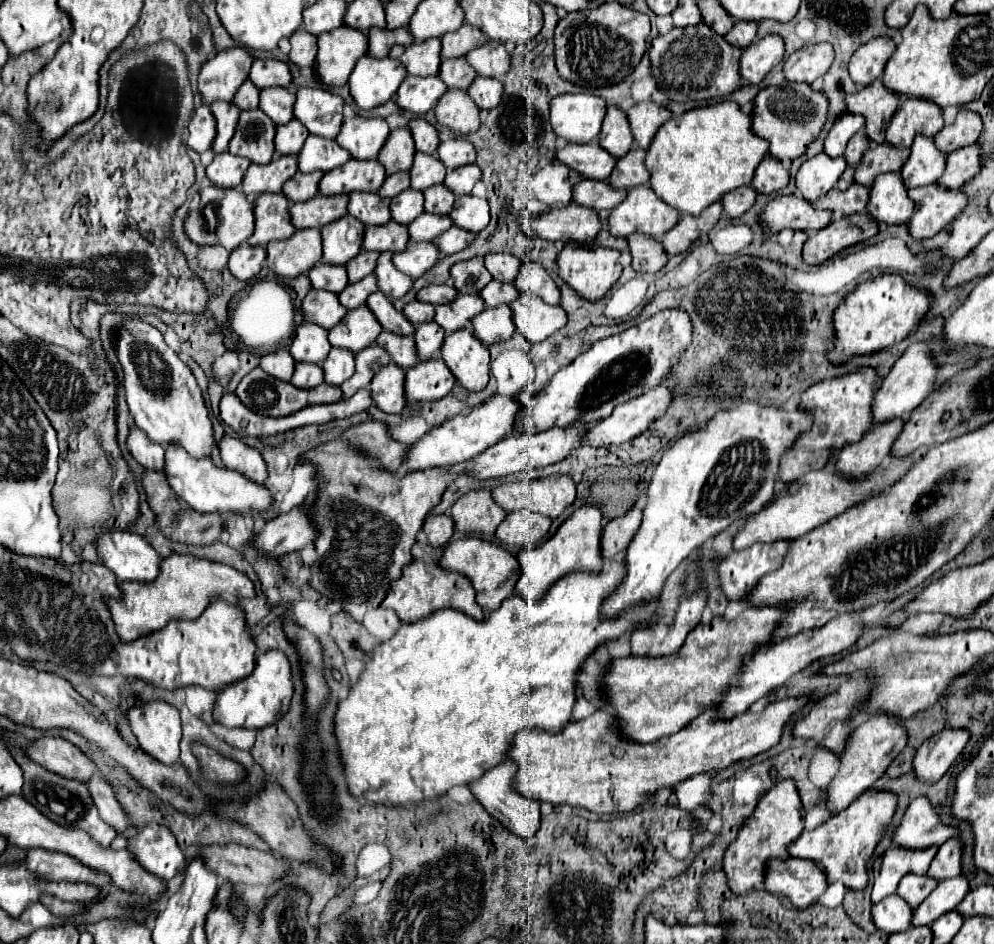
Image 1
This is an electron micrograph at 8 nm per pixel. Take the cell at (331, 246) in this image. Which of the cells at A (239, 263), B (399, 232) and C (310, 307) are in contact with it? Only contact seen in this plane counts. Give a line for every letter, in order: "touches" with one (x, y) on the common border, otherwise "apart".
A: apart
B: touches (363, 237)
C: apart

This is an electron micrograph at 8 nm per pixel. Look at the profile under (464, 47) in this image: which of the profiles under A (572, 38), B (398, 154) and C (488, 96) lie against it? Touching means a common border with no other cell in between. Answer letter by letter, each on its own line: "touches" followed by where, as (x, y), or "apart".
A: apart
B: apart
C: apart

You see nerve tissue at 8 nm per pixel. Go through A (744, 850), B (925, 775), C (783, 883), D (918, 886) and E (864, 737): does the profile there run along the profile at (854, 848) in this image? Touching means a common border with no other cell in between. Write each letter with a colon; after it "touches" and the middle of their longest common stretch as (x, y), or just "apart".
A: touches (793, 841)
B: apart
C: touches (814, 864)
D: apart
E: touches (851, 802)

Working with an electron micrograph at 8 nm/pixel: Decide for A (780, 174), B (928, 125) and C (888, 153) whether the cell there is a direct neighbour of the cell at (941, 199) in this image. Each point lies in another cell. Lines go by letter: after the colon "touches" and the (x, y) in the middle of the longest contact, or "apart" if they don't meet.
A: apart
B: apart
C: apart

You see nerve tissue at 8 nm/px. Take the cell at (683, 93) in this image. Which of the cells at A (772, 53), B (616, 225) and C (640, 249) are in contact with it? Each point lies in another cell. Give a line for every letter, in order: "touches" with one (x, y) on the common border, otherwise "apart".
A: touches (738, 68)
B: apart
C: apart

